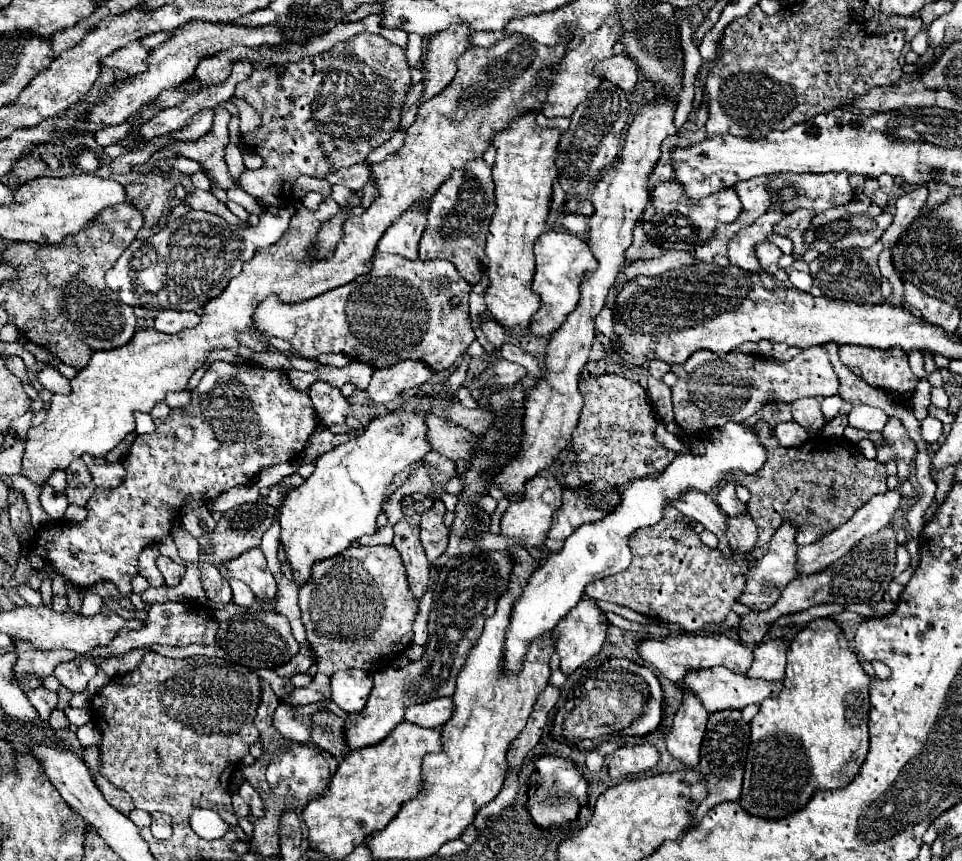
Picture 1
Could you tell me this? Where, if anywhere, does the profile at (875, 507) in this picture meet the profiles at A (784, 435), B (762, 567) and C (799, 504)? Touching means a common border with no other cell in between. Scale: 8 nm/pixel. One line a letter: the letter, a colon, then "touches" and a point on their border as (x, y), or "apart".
A: apart
B: touches (796, 561)
C: touches (844, 522)

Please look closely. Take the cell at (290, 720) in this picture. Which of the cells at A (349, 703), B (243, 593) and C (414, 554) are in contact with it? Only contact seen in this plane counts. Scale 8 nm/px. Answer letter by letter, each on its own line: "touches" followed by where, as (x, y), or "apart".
A: apart
B: apart
C: apart

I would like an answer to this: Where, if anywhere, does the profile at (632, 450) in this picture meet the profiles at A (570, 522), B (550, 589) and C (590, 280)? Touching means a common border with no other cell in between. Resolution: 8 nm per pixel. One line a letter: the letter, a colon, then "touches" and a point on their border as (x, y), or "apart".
A: touches (605, 480)
B: touches (665, 467)
C: touches (580, 410)

